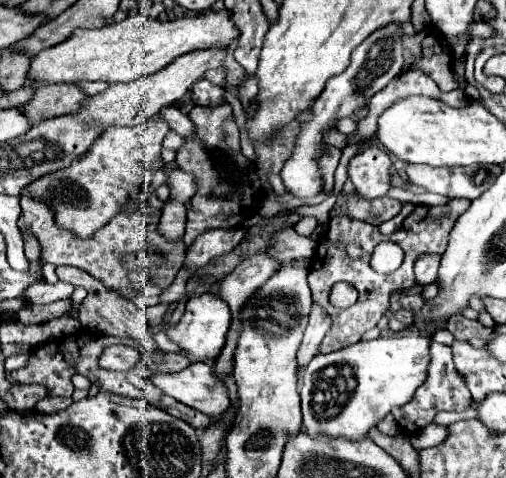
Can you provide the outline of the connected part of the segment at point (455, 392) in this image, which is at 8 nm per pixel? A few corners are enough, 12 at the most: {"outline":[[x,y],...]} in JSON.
{"outline":[[431,343],[429,377],[395,409],[409,433],[439,411],[465,411],[471,393],[451,347]]}

